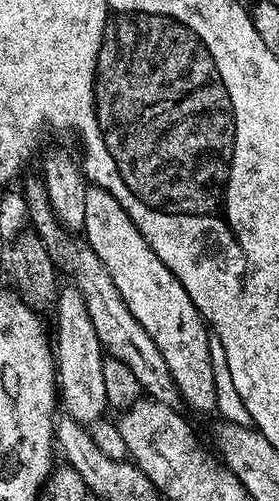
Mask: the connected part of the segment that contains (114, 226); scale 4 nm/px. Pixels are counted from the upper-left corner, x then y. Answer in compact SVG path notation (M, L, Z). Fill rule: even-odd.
M91 186L86 193L86 226L84 239L93 251L104 261L120 297L128 305L132 317L144 325L148 337L156 341L174 383L178 386L181 398L194 411L211 411L216 408L216 381L212 373L212 357L208 349L211 332L204 322L201 313L194 308L194 302L188 293L176 281L176 277L156 257L152 245L144 241L140 229L120 209L120 201L104 189Z

